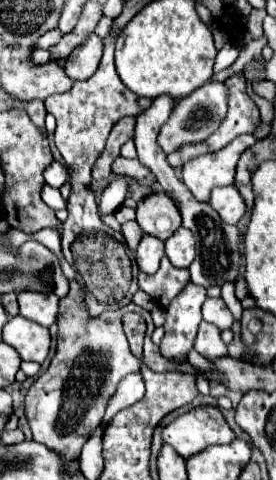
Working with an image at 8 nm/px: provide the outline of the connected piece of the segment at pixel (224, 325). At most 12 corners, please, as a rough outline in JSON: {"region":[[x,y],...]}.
{"region":[[222,297],[202,305],[204,321],[222,331],[230,329],[234,317]]}

